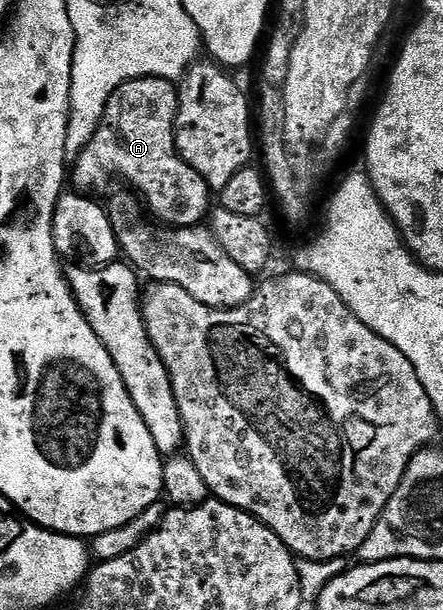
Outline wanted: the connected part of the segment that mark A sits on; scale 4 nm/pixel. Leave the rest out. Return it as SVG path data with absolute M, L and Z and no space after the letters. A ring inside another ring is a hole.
M136 78L124 82L105 105L105 113L97 128L97 135L81 151L76 163L71 166L71 186L76 193L96 195L96 190L105 190L109 181L118 174L126 178L141 193L144 209L158 223L174 228L179 226L201 226L210 213L211 191L203 176L182 160L177 153L177 91L178 87L168 78Z

